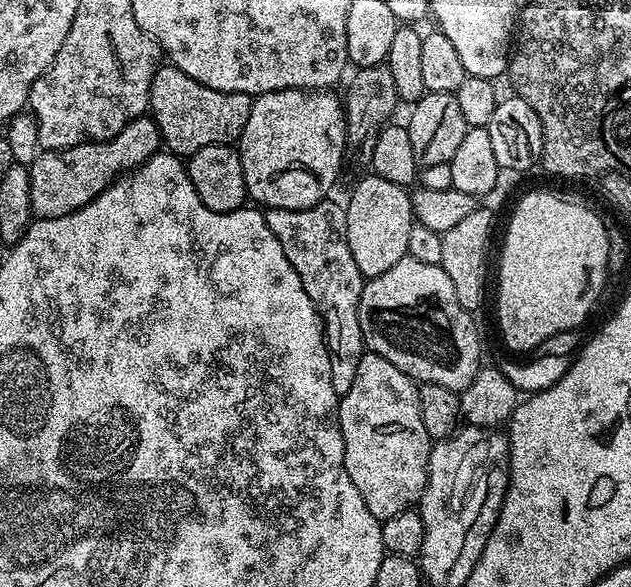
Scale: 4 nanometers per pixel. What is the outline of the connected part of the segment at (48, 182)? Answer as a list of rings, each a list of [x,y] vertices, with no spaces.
[[[150,117],[135,119],[125,125],[115,139],[108,139],[106,143],[82,143],[60,151],[40,150],[39,156],[29,163],[32,212],[40,219],[65,217],[93,201],[117,177],[135,170],[160,151],[159,127]]]

